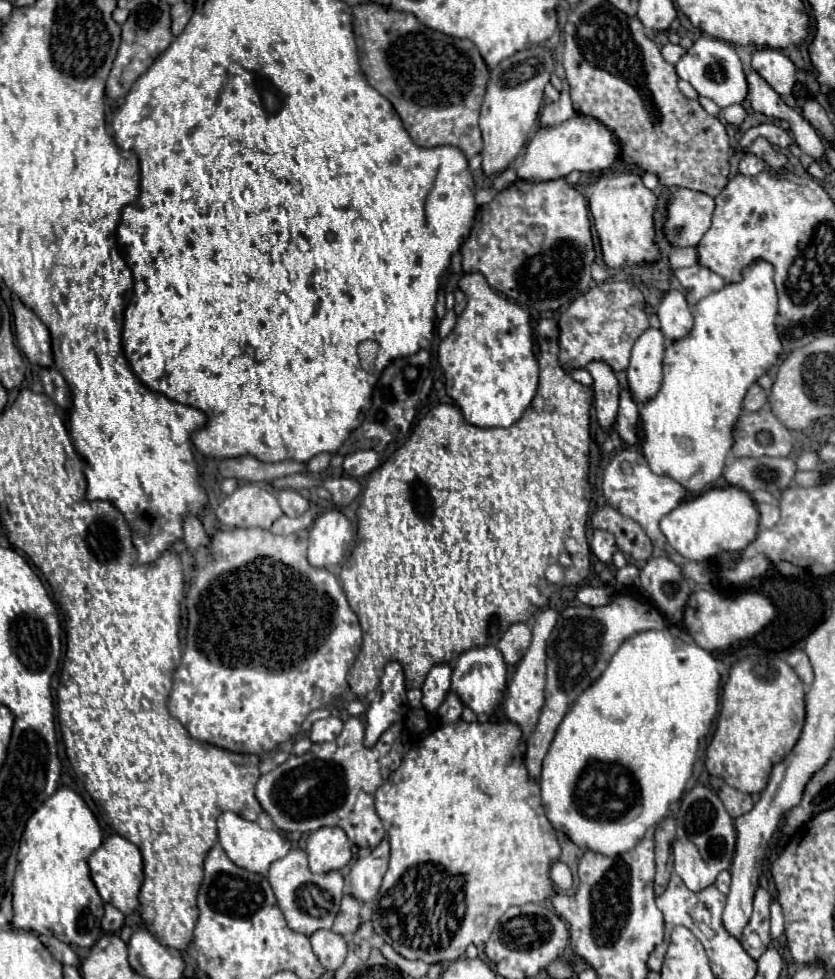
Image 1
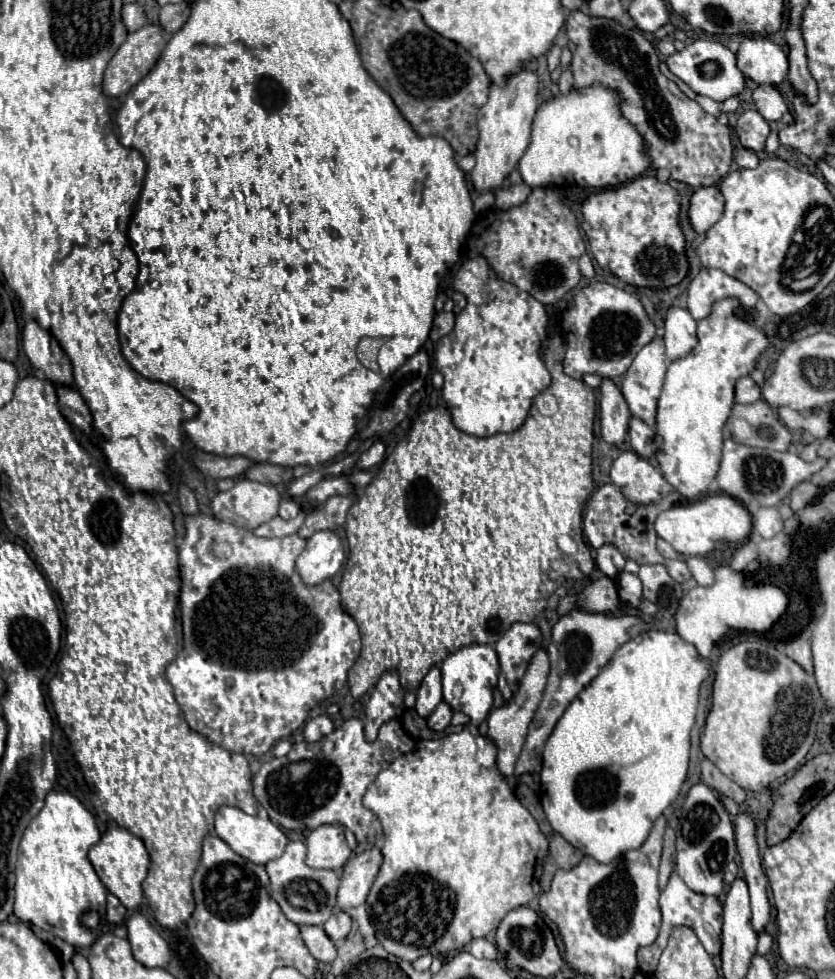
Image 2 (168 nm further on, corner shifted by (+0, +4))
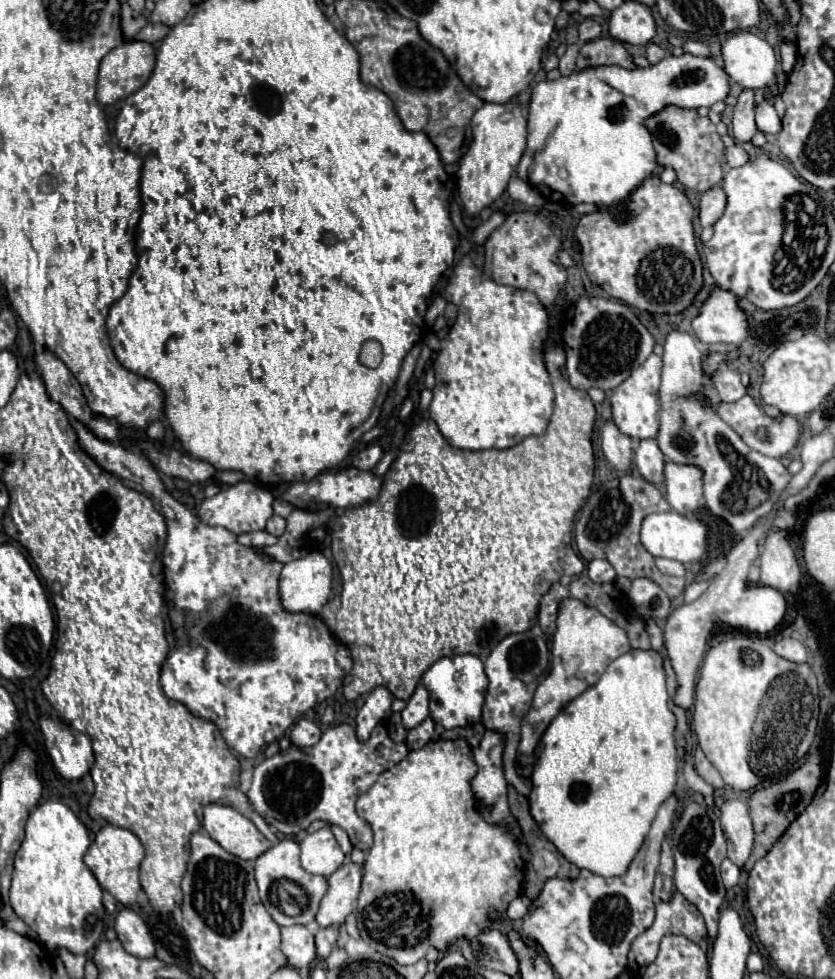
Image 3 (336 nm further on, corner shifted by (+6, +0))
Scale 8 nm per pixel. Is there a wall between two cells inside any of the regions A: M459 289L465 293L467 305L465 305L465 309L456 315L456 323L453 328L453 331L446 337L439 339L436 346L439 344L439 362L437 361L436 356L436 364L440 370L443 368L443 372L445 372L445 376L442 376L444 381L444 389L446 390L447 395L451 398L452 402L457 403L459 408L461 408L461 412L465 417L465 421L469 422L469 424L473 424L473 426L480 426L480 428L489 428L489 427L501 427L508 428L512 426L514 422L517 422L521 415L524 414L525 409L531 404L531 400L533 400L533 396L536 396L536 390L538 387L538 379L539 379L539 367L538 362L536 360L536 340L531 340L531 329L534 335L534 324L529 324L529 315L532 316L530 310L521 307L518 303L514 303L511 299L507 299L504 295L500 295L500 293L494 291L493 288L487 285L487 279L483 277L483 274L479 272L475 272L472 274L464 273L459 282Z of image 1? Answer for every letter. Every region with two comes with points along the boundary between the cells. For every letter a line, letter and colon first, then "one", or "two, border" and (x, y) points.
A: one

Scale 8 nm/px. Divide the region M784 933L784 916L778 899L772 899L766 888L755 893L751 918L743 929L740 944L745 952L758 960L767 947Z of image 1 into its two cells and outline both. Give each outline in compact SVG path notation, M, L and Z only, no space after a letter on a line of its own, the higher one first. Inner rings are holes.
M760 887L755 893L751 918L743 929L740 944L745 952L758 960L767 947L772 945L770 931L770 905L772 896L766 888Z
M772 899L770 905L770 931L773 940L784 933L784 916L778 899Z

